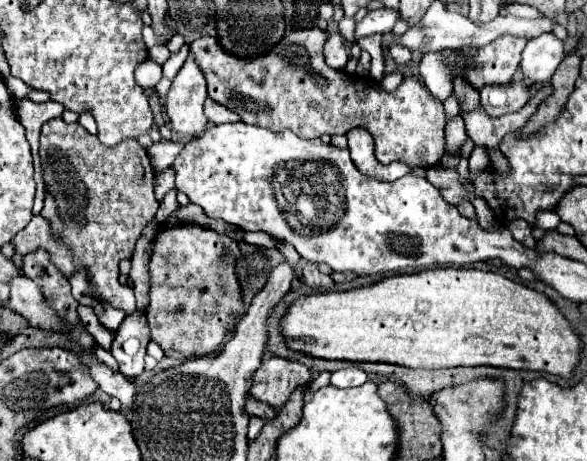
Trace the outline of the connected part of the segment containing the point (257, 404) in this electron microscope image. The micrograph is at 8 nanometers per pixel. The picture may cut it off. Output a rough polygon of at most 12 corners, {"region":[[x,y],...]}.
{"region":[[246,395],[250,415],[270,419],[276,413],[268,403]]}

